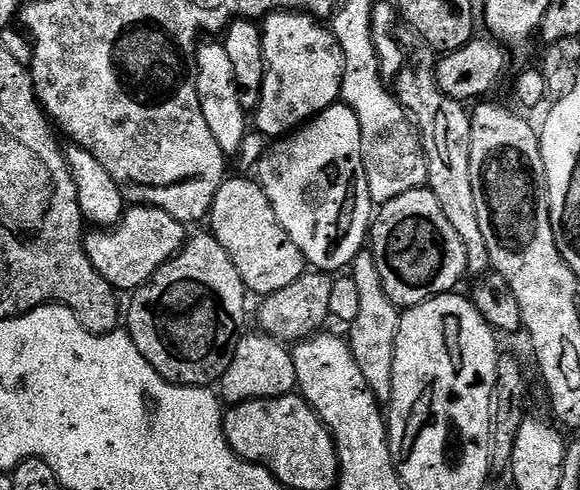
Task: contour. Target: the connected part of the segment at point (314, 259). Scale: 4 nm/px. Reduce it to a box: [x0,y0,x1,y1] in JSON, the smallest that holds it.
[258,104,374,274]

